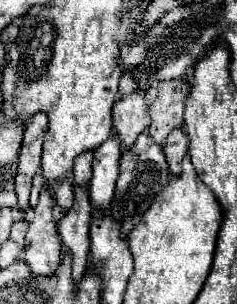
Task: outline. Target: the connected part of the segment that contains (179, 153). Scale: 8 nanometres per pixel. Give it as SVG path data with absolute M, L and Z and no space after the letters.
M172 130L172 134L168 136L168 142L164 144L164 154L170 166L170 174L172 178L178 178L182 174L182 158L188 152L188 136L184 130Z

